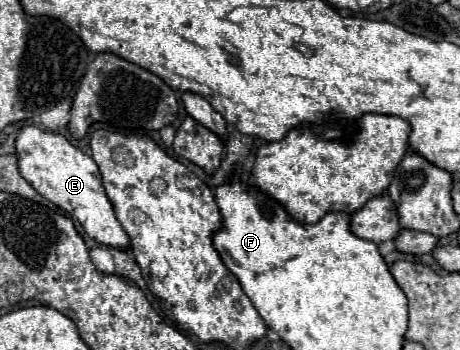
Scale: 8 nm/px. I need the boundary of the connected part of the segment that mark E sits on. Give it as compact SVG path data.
M23 127L17 137L17 157L21 175L51 203L77 219L85 233L101 245L127 251L131 241L115 217L115 209L101 183L101 173L93 157L73 147L61 133L43 131L39 127Z

